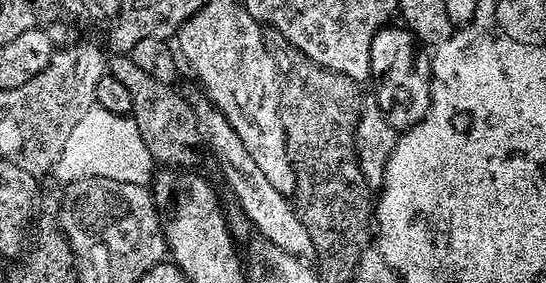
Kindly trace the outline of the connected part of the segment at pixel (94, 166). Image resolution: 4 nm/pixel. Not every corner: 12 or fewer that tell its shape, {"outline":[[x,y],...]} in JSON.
{"outline":[[91,105],[52,175],[146,187],[156,161],[133,118]]}

